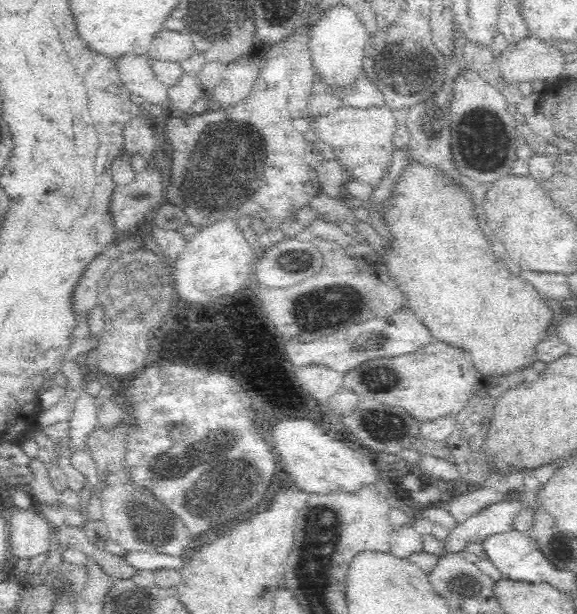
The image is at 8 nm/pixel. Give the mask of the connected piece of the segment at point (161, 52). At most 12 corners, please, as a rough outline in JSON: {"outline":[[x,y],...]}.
{"outline":[[162,30],[150,44],[150,56],[182,62],[194,52],[186,34]]}

